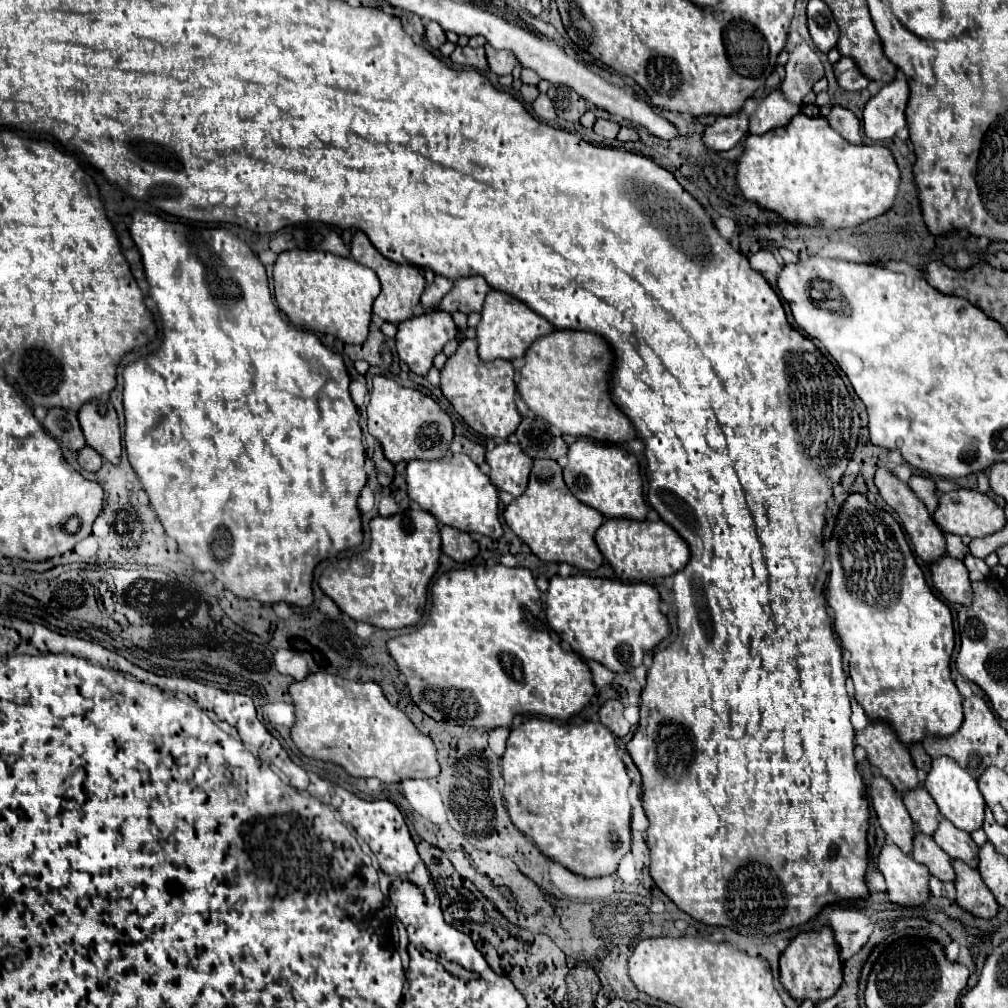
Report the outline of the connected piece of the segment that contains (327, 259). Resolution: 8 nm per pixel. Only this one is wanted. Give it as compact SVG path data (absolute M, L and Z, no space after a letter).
M299 248L277 256L273 288L277 306L287 314L291 324L309 332L333 332L345 344L365 342L373 314L369 300L373 302L381 292L377 274L353 258Z

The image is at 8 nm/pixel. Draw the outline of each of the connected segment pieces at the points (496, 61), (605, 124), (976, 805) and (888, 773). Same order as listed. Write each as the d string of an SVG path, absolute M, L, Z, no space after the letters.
M485 44L485 52L487 52L487 62L489 62L489 68L491 72L495 72L497 76L505 76L505 74L511 74L513 68L517 66L517 58L507 52L507 50L495 50L491 44Z
M597 120L595 122L595 134L603 136L603 138L615 138L619 134L619 124L617 122L611 122L611 120Z
M937 758L937 760L933 760L933 768L927 774L923 786L927 788L927 792L931 794L931 798L939 806L939 812L949 822L953 822L959 830L971 834L973 830L981 828L983 812L985 812L985 800L979 794L977 782L957 762L951 762L951 758Z
M869 722L865 732L857 734L857 744L865 748L867 762L883 778L887 778L899 794L905 794L921 784L907 746L895 738L891 726L883 722Z

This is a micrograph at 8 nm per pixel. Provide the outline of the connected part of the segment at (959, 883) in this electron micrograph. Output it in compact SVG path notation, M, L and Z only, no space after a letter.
M953 862L953 868L957 874L955 880L957 904L975 918L985 918L985 920L995 918L995 914L999 912L999 904L989 894L985 882L981 880L981 874L959 862Z

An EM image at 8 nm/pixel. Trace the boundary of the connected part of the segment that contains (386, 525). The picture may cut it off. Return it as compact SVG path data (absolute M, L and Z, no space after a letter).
M405 510L391 518L377 516L369 528L371 548L355 560L327 566L319 586L355 622L367 622L381 630L415 626L423 618L427 588L439 568L441 536L437 520L425 510Z

